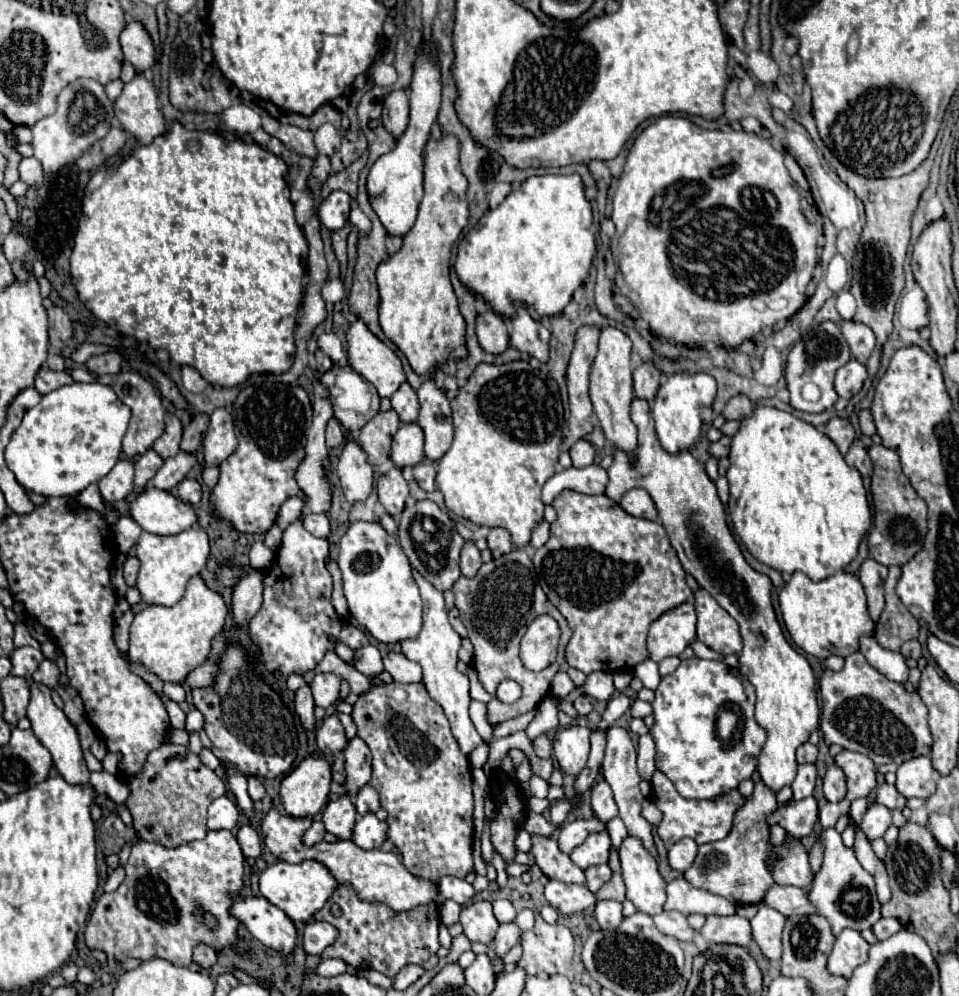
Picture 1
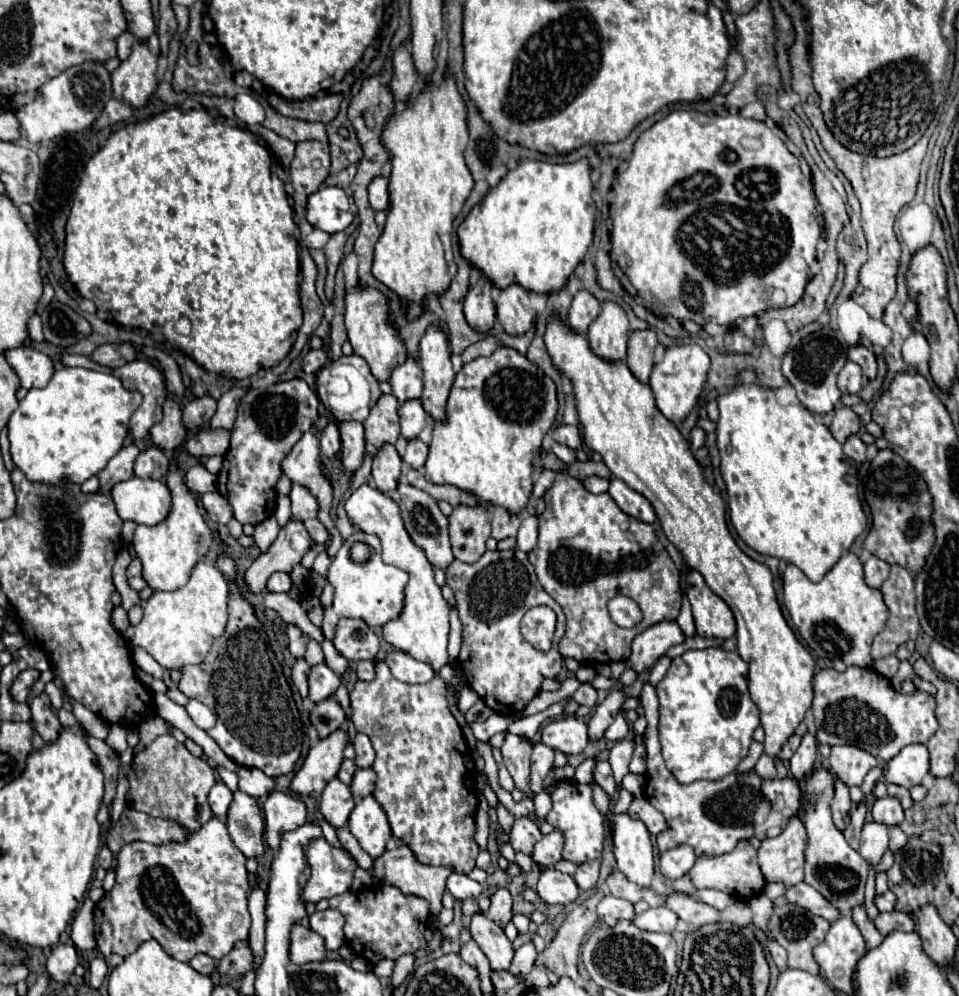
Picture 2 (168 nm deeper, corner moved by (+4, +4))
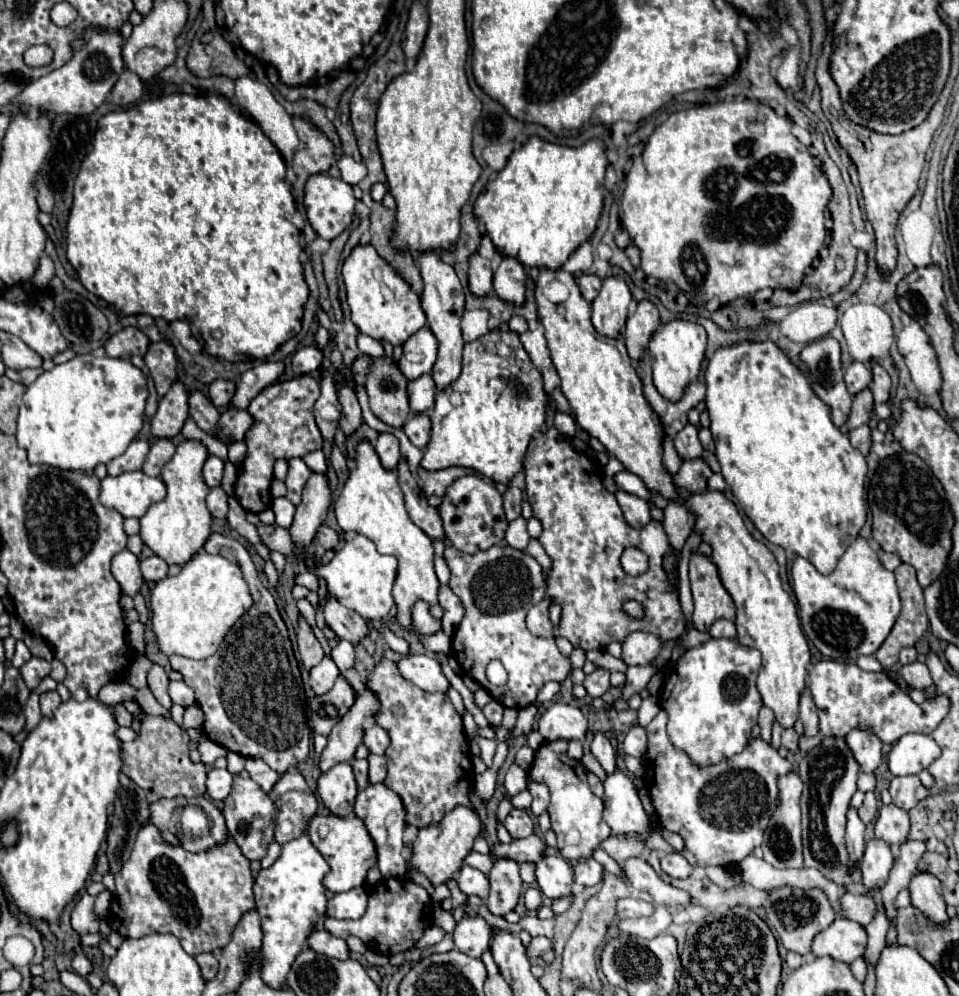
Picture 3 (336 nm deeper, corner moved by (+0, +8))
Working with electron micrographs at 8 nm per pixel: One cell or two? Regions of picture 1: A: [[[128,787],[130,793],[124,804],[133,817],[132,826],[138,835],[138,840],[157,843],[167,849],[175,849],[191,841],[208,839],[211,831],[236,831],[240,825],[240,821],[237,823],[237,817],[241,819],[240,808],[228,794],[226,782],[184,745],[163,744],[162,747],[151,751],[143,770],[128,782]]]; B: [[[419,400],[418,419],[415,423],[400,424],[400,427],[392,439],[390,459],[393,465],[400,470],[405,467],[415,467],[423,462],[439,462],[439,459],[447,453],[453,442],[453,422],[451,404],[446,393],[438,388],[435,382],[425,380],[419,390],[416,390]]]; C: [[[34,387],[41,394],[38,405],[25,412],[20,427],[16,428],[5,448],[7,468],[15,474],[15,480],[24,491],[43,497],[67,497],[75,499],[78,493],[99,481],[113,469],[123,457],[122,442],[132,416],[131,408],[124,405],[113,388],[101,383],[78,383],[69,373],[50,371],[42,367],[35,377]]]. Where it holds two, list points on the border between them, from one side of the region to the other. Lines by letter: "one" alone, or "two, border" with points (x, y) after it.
A: two, border (227, 794), (219, 796), (207, 808), (205, 823), (206, 829), (209, 832)
B: two, border (416, 421), (422, 430), (423, 451), (424, 457), (427, 460)
C: two, border (75, 382), (59, 386), (41, 395)

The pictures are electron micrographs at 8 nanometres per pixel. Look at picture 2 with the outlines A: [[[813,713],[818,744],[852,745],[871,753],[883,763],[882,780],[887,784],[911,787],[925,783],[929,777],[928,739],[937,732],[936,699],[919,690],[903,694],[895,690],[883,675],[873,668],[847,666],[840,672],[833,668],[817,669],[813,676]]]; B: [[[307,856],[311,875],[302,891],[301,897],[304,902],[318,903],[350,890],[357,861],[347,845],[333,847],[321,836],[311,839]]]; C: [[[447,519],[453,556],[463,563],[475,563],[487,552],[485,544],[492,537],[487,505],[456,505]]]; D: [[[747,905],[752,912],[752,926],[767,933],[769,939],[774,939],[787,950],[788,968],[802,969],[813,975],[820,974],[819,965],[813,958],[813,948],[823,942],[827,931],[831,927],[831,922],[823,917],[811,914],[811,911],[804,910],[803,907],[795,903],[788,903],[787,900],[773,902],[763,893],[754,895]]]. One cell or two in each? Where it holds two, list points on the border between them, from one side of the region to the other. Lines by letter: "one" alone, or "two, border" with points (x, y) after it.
A: two, border (925, 744), (922, 742), (906, 744), (884, 764)
B: one
C: one
D: two, border (774, 902), (772, 912), (766, 923), (765, 929), (767, 932)

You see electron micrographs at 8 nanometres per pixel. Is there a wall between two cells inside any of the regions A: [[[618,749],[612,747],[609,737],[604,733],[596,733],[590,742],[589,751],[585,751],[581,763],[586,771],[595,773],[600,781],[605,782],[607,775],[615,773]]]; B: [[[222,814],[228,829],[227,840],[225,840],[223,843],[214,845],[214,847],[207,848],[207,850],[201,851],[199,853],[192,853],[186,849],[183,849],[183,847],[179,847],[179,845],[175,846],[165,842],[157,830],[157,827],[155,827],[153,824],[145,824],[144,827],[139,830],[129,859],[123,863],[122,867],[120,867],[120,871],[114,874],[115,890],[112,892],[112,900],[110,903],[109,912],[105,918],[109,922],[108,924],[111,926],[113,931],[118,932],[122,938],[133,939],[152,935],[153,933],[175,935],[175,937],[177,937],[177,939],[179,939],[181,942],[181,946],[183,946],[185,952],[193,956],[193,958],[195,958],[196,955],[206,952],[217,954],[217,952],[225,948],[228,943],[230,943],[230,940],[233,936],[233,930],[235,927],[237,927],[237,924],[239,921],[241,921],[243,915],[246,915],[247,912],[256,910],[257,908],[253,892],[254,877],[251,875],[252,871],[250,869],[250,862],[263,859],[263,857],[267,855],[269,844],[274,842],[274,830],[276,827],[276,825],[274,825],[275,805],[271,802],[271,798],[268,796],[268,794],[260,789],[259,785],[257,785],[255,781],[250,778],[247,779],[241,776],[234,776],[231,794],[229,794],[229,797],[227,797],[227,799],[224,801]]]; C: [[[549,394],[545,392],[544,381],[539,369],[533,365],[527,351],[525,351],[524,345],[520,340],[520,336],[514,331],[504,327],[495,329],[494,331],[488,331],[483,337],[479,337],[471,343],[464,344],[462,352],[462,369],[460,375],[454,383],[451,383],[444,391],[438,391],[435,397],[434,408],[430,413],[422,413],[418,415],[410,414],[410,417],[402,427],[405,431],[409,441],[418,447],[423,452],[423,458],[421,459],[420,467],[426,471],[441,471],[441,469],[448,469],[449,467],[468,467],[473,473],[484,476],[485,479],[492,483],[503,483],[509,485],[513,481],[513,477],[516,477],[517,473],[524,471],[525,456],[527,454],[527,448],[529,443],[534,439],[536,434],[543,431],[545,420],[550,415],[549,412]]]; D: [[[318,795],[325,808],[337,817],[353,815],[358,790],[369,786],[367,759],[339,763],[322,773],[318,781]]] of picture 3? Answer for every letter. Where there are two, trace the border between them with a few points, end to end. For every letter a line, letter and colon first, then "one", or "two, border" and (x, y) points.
A: two, border (589, 750), (597, 762), (607, 774)
B: two, border (228, 834), (239, 848), (249, 862)
C: two, border (429, 413), (431, 424), (429, 440), (423, 451)
D: two, border (350, 762), (353, 776), (358, 789)

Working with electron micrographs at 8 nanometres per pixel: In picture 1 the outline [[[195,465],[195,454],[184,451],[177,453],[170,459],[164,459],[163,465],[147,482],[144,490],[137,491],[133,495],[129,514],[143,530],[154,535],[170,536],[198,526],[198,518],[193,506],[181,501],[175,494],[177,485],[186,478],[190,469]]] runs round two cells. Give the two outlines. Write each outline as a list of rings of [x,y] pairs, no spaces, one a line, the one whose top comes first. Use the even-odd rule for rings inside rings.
[[[184,451],[177,453],[170,459],[164,459],[163,465],[157,470],[154,477],[147,482],[144,490],[154,488],[175,493],[177,485],[186,478],[190,469],[195,465],[195,454]]]
[[[154,488],[133,495],[129,514],[143,530],[154,535],[177,535],[198,526],[191,504],[178,499],[175,493]]]

